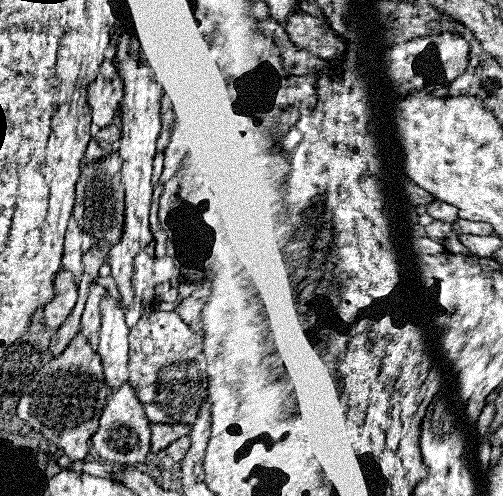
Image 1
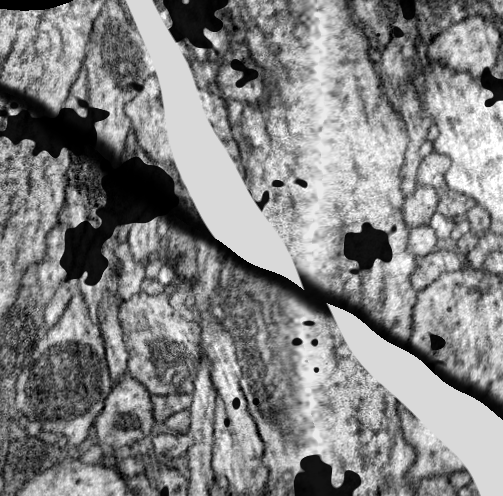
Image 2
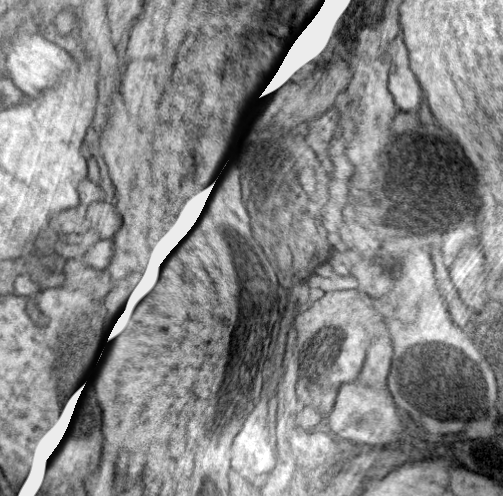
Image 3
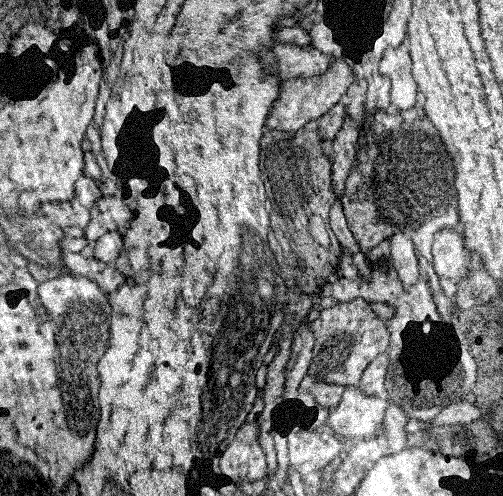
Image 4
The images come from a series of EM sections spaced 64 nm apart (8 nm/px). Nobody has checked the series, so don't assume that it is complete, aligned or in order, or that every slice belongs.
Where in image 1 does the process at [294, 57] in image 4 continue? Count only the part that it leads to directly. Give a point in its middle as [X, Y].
[310, 33]

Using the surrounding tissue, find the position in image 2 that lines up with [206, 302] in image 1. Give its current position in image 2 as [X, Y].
[190, 293]

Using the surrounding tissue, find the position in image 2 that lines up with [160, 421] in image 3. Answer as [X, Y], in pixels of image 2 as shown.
[346, 400]

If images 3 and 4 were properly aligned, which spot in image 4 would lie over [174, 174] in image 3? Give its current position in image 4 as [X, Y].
[183, 165]

